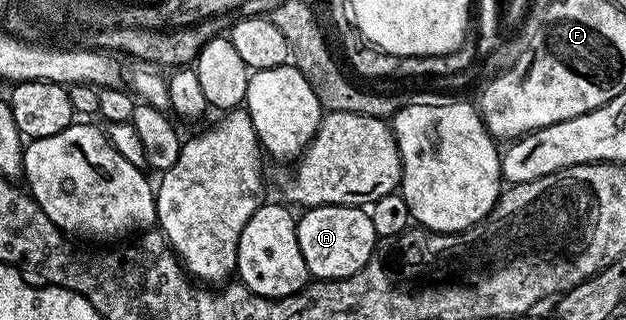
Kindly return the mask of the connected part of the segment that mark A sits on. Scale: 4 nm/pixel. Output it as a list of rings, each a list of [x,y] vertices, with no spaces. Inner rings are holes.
[[[321,204],[318,208],[305,209],[301,214],[303,216],[297,217],[300,254],[304,254],[304,262],[314,280],[343,280],[356,274],[356,270],[366,265],[379,243],[380,238],[372,226],[372,218],[365,207],[349,204]]]

